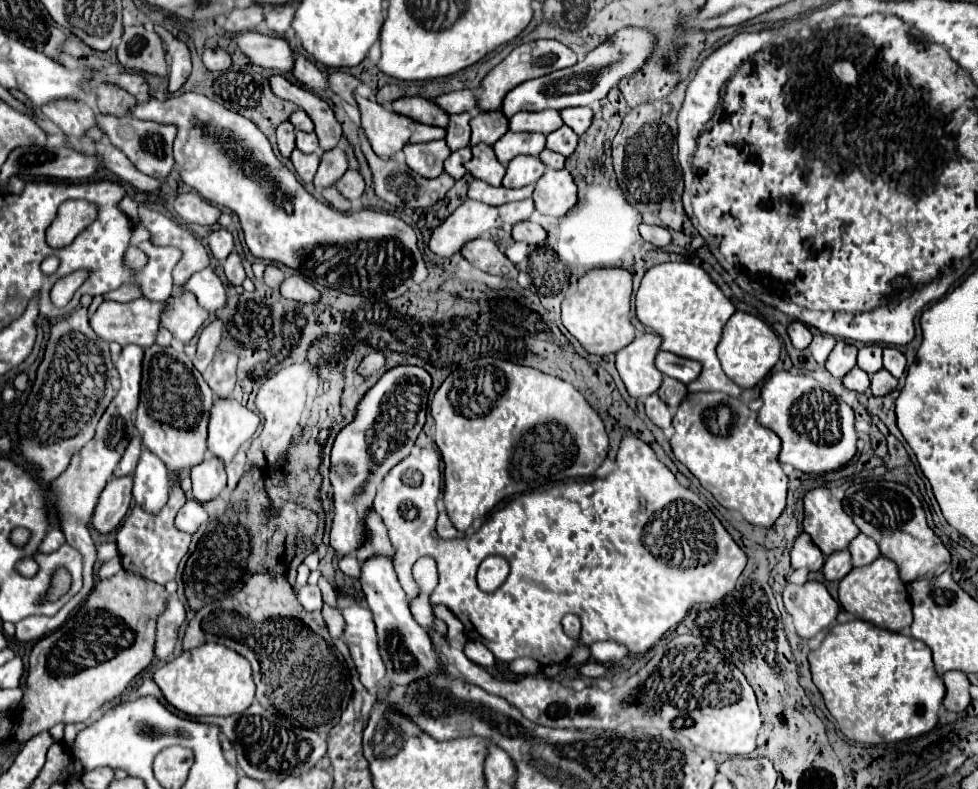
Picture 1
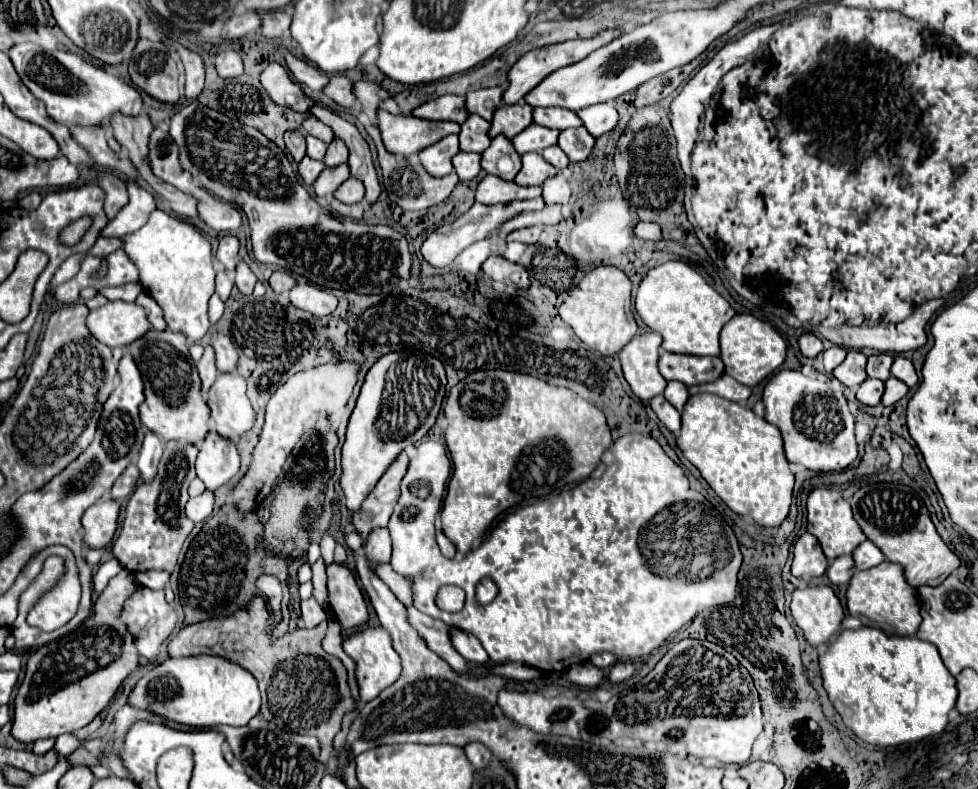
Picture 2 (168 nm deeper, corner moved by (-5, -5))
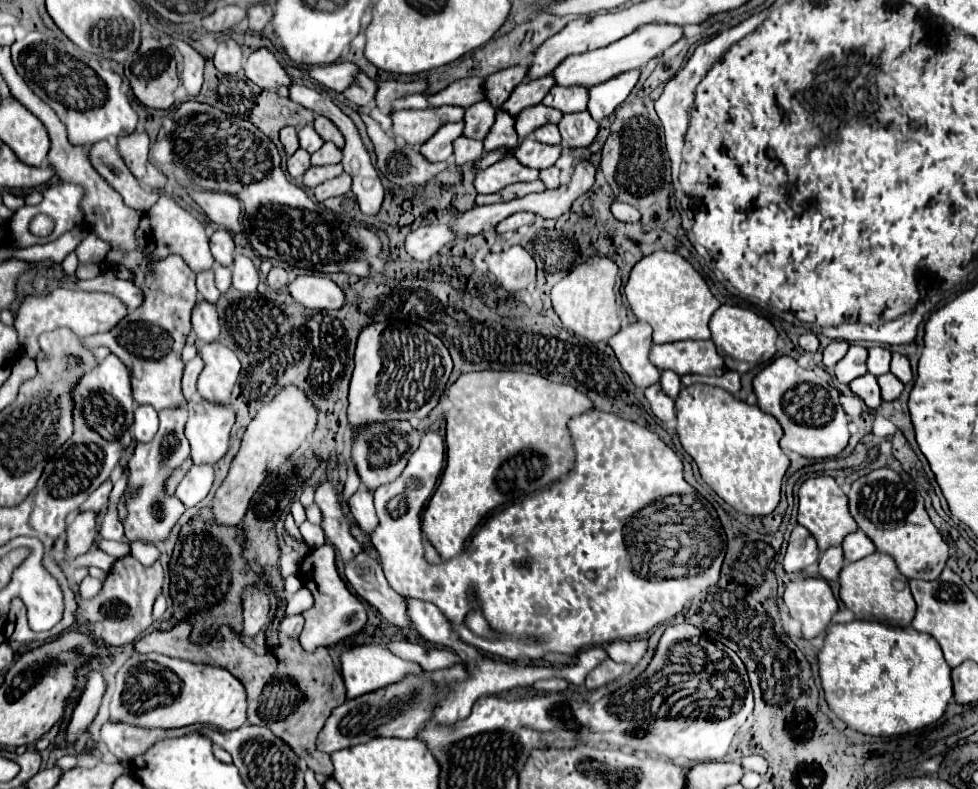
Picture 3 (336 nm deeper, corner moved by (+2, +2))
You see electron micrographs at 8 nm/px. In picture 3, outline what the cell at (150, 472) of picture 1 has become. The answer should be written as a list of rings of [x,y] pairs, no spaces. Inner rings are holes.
[[[138,406],[134,412],[132,434],[138,444],[148,444],[158,430],[158,414],[150,406]]]

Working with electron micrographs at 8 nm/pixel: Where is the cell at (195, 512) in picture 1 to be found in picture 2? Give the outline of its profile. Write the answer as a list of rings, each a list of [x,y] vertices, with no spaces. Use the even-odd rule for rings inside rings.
[[[205,489],[201,495],[197,495],[197,497],[187,501],[187,505],[185,505],[187,517],[191,521],[195,521],[195,523],[205,521],[211,515],[211,511],[213,511],[213,503],[215,503],[215,493]]]

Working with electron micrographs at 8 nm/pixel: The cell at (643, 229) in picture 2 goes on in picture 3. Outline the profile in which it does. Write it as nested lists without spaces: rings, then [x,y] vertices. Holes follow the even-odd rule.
[[[614,202],[612,204],[612,214],[620,220],[620,222],[640,222],[640,212],[628,204],[622,202]]]

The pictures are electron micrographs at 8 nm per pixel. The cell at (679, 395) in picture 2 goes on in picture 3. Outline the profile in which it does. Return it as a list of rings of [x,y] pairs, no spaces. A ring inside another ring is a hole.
[[[664,370],[662,376],[660,376],[660,386],[664,390],[664,394],[668,394],[670,398],[676,398],[682,384],[680,384],[680,376],[676,372],[670,372],[670,370]]]

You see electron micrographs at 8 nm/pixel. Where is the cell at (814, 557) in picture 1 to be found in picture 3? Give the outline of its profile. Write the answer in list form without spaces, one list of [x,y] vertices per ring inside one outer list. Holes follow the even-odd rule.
[[[796,526],[788,540],[788,550],[784,556],[784,570],[786,572],[802,572],[806,566],[818,562],[820,550],[810,530],[804,526]]]

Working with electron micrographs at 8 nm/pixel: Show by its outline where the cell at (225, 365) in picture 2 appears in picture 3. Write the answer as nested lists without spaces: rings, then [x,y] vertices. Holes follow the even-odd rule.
[[[200,300],[192,312],[192,328],[200,342],[204,342],[204,344],[218,342],[220,320],[216,314],[216,306]]]

